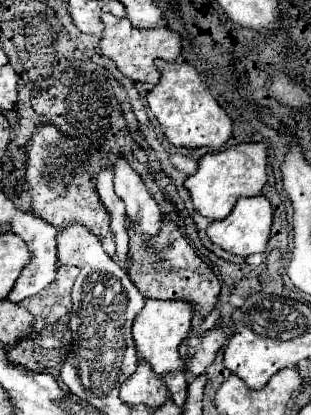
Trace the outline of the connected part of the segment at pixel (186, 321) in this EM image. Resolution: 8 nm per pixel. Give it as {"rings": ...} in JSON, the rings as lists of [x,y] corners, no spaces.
{"rings":[[[146,300],[146,306],[136,314],[134,326],[132,326],[132,336],[136,344],[136,352],[142,360],[150,364],[154,374],[166,374],[174,370],[182,370],[184,364],[178,356],[178,344],[188,336],[192,324],[194,312],[190,310],[192,306],[182,300]]]}

